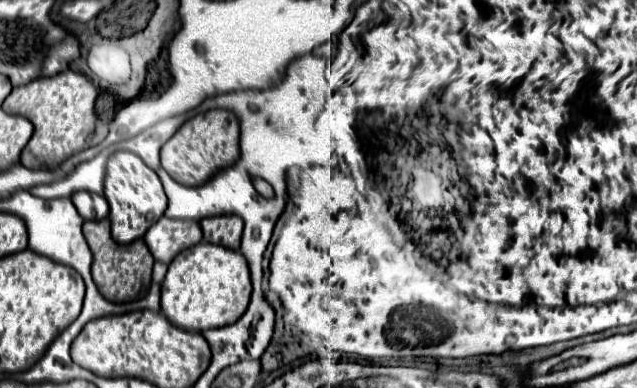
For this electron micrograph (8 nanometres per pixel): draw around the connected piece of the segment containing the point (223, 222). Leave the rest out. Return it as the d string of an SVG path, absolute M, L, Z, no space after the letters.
M218 215L218 217L206 217L200 221L200 227L204 231L204 239L208 243L216 243L222 247L238 249L240 237L242 237L242 219L238 215Z

